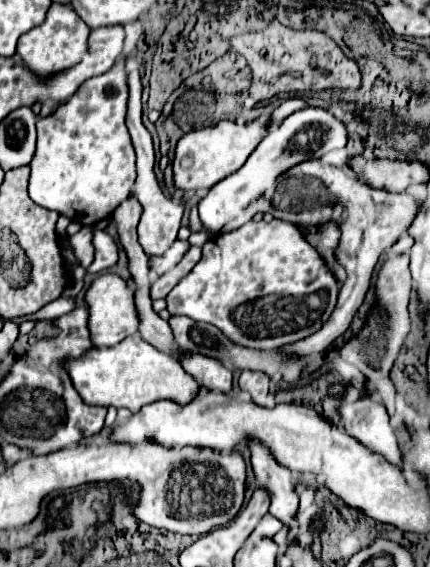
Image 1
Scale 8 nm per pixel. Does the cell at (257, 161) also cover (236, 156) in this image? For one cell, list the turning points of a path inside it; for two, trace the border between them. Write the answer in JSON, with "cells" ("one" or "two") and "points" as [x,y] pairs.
{"cells":"two","points":[[208,191],[210,191],[214,184],[227,178],[244,165],[248,156],[262,141],[268,130]]}

